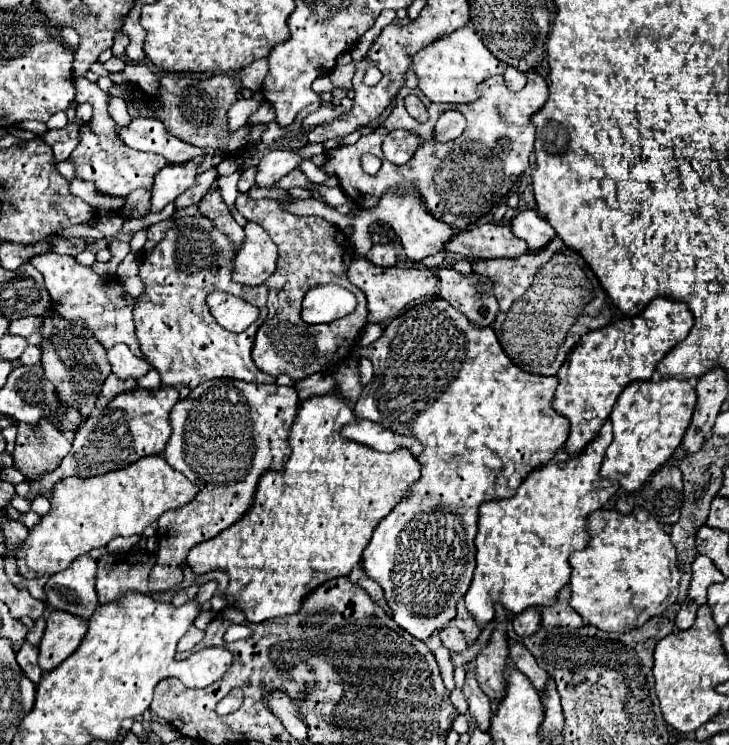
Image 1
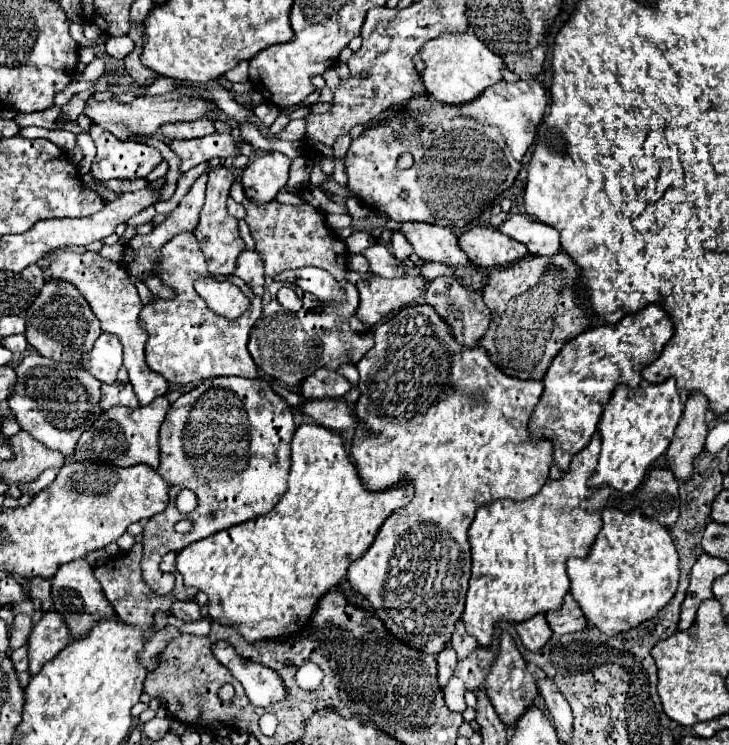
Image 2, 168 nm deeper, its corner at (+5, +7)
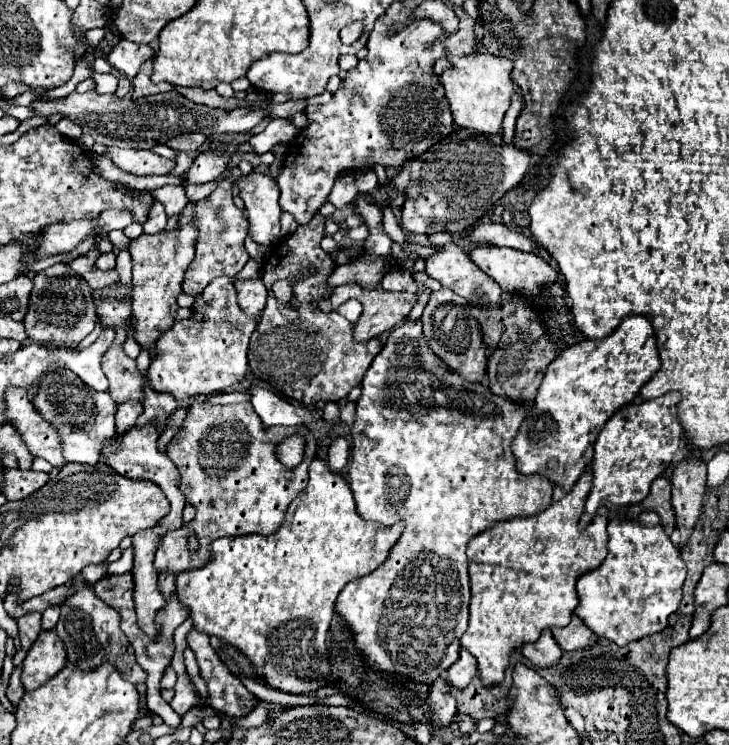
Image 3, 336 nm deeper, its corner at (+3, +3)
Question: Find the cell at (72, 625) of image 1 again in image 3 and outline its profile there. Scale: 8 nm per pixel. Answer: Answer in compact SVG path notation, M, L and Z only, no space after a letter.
M44 630L28 650L22 664L22 684L34 690L60 672L66 664L66 648L54 630Z

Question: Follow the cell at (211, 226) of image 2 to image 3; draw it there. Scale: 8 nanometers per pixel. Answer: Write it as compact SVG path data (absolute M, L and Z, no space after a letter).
M230 178L218 180L218 188L208 198L196 204L196 224L200 228L200 236L196 242L196 258L188 266L184 282L182 282L182 290L186 294L192 294L192 296L200 294L214 278L222 274L230 278L238 276L238 272L244 268L244 264L250 258L244 248L244 236L248 230L248 222L242 210L238 210L236 204L232 202L232 184L234 182Z

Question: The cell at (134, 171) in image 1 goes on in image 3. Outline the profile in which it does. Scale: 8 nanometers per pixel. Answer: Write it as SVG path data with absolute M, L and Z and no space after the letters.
M108 148L106 156L122 168L124 172L136 174L136 176L150 176L150 174L168 174L176 162L162 158L154 154L152 150L120 150L120 148Z

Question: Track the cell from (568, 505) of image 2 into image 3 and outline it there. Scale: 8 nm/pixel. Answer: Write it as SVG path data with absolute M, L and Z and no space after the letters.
M588 468L572 490L546 510L534 516L502 520L470 540L470 624L460 642L478 660L478 670L486 686L502 682L510 652L516 646L538 640L544 628L566 626L570 622L572 610L578 606L578 576L594 570L606 558L608 536L604 524L602 538L594 538L588 528L580 526L590 488L592 470Z

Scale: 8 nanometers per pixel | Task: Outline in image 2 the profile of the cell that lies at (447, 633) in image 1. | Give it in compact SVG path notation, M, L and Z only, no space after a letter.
M446 644L446 648L436 656L436 660L438 660L438 684L440 684L440 688L444 688L454 672L456 662L458 662L456 652L452 650L450 644Z

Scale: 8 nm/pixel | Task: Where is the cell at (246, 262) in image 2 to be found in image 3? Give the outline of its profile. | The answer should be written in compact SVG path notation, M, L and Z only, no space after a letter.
M250 278L250 280L240 280L234 284L238 292L238 306L254 316L260 318L264 306L266 306L266 288L260 278Z

